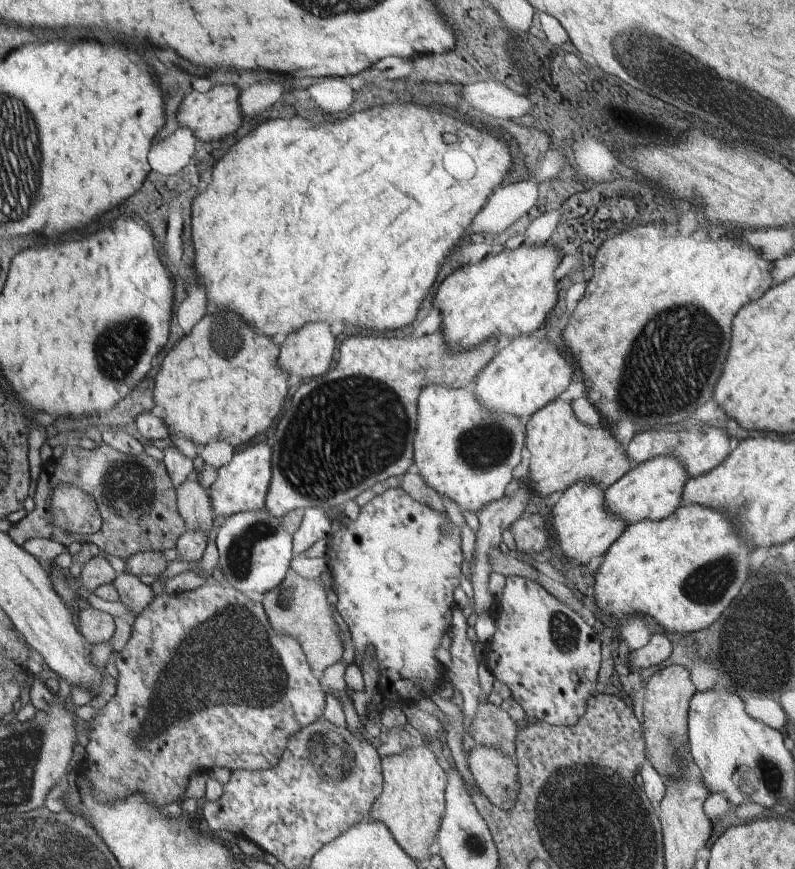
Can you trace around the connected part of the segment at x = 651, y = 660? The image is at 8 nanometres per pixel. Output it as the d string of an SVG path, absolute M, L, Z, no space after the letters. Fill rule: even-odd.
M654 629L650 642L642 648L630 652L629 661L632 668L647 669L664 663L674 654L673 644L664 632Z

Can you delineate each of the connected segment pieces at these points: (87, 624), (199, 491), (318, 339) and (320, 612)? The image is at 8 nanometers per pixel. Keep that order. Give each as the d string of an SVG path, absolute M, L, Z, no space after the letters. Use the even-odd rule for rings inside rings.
M93 607L78 611L77 619L82 634L92 645L108 643L117 630L116 619Z
M193 475L178 487L178 508L185 521L186 531L200 529L208 536L214 520L213 504L211 498L208 498L208 492L198 482L194 482L194 476L196 477Z
M328 323L305 324L290 333L279 348L278 366L289 376L300 375L302 380L324 375L334 358L336 339Z
M290 571L278 588L264 593L260 598L274 632L298 641L315 676L320 676L328 666L340 662L344 656L340 634L330 614L328 596L322 585L319 580L310 580Z

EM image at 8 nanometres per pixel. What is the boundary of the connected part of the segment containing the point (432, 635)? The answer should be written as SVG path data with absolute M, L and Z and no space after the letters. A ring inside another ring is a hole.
M398 487L397 489L388 489L385 490L384 492L380 492L380 494L376 494L376 496L372 497L369 499L369 501L365 504L362 505L359 508L359 512L358 512L358 518L356 518L356 520L352 520L352 519L342 519L342 524L341 524L341 528L340 528L340 534L342 534L342 544L338 544L338 546L336 546L336 548L341 548L341 550L338 550L338 552L333 551L333 549L331 547L329 547L329 550L327 552L326 555L326 561L327 561L327 566L329 568L329 572L331 574L331 576L334 579L335 582L335 586L336 586L336 596L338 597L338 601L336 602L336 610L338 611L338 614L340 614L340 616L342 616L342 618L344 619L344 622L346 622L346 626L348 626L348 630L350 631L350 638L352 638L352 642L354 644L354 650L355 650L355 659L354 659L354 664L356 664L356 660L358 659L362 659L366 654L367 654L367 650L370 650L370 648L373 648L373 658L375 659L375 661L377 662L377 665L379 666L379 670L398 670L398 672L400 672L400 680L406 680L406 682L414 682L414 680L418 680L418 678L420 678L420 681L423 681L424 683L431 683L432 686L434 686L434 688L436 688L436 686L440 685L440 682L442 682L442 680L444 679L444 674L443 672L443 666L440 663L440 661L438 661L438 658L436 657L436 650L438 650L438 647L440 647L440 642L442 642L442 638L444 638L444 634L446 634L446 632L448 630L450 630L451 628L451 620L453 617L453 612L454 609L457 606L456 601L454 601L454 590L456 590L456 588L458 588L458 586L460 586L460 565L462 564L463 558L462 558L462 551L460 549L460 543L461 543L461 538L460 538L460 528L458 528L457 526L454 525L454 523L452 523L449 519L449 517L446 514L446 511L444 512L444 514L436 512L434 510L434 505L432 506L428 506L425 505L424 503L418 502L417 500L414 500L404 489L402 489L401 487ZM447 525L450 528L449 534L442 534L442 526Z

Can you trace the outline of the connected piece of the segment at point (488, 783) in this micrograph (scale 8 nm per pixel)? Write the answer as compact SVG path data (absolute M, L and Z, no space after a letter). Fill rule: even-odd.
M484 745L474 746L468 753L470 772L476 781L476 785L483 795L498 809L510 812L515 805L519 791L519 770L516 759L506 756L498 748L485 747Z

